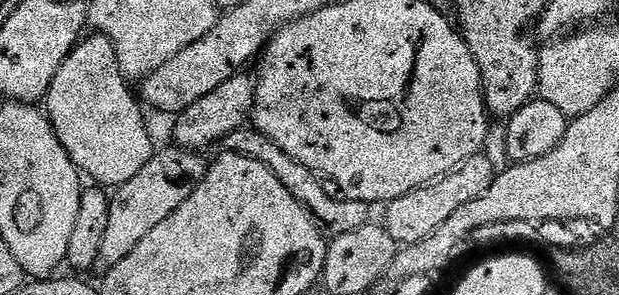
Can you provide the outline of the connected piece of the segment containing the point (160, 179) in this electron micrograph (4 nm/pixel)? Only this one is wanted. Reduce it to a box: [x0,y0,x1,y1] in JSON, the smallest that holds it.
[97,148,207,272]

